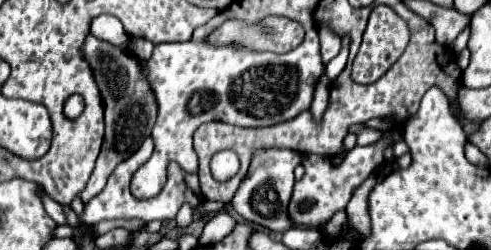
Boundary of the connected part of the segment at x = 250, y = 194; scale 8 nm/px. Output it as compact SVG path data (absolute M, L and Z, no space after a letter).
M267 149L255 155L251 161L249 173L245 181L241 183L239 191L233 197L233 209L247 221L247 223L257 223L261 227L267 227L271 231L287 231L293 227L293 223L287 217L287 211L283 207L283 189L293 189L295 177L293 169L301 163L301 155L297 151L287 151L287 149Z

